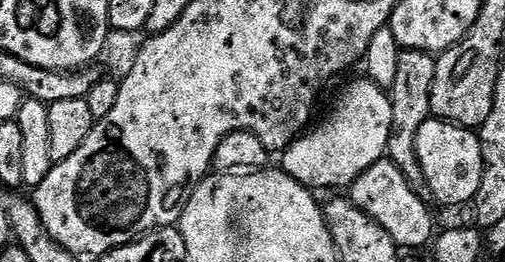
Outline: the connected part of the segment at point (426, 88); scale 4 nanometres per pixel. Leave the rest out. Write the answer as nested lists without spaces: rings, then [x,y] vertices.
[[[410,49],[401,50],[398,57],[398,73],[394,76],[394,85],[388,91],[388,100],[392,103],[392,124],[388,138],[386,157],[406,177],[410,189],[418,193],[418,197],[428,201],[432,199],[430,189],[426,185],[426,173],[422,173],[422,165],[418,161],[418,129],[432,115],[430,97],[434,89],[437,56],[429,51]]]

